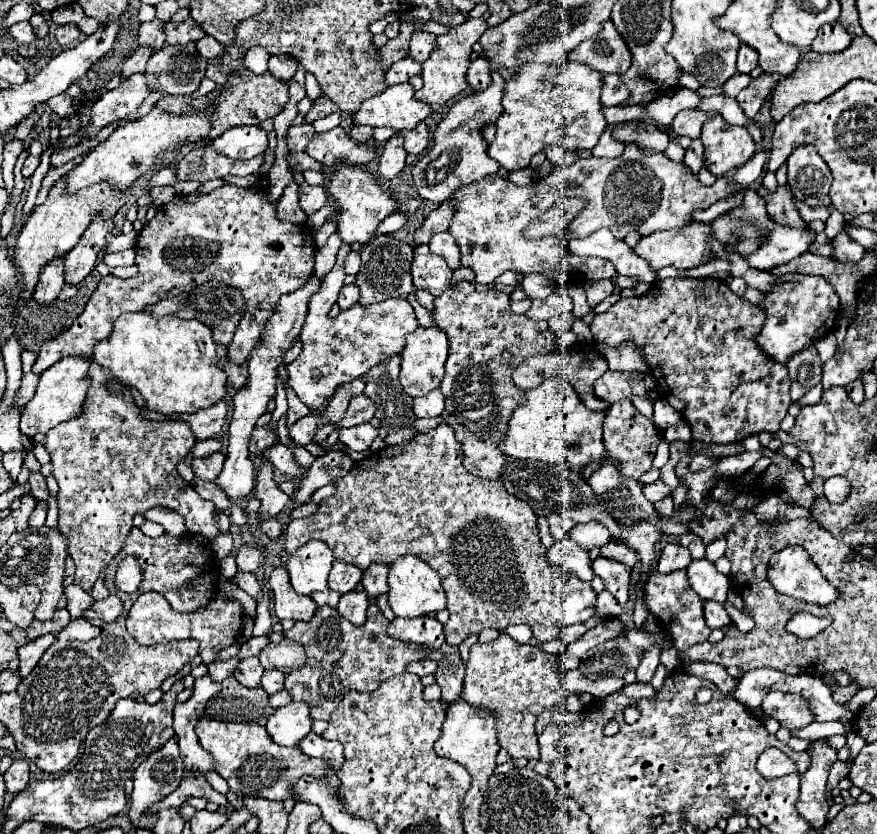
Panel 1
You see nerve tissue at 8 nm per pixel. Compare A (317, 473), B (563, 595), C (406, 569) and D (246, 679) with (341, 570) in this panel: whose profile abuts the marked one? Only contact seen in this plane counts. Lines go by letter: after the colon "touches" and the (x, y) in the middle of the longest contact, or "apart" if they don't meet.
A: apart
B: touches (349, 564)
C: apart
D: apart

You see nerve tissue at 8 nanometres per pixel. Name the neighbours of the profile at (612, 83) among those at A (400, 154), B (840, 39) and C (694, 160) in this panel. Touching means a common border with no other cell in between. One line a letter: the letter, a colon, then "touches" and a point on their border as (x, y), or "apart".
A: apart
B: apart
C: apart

